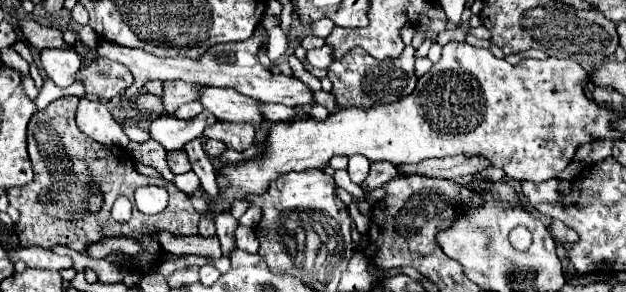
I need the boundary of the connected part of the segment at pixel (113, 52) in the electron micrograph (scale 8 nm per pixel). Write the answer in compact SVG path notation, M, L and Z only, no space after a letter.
M258 30L250 40L242 40L242 42L226 42L222 46L214 46L214 50L206 50L206 54L198 60L198 62L190 62L188 58L154 58L152 54L146 54L144 50L138 48L126 48L120 46L116 42L108 42L104 38L98 38L96 42L96 54L102 58L110 58L114 62L120 62L124 66L130 68L130 72L134 74L134 86L130 86L130 90L126 90L126 98L132 102L136 94L142 92L144 84L148 80L182 80L182 82L190 82L190 84L204 84L204 86L222 86L222 88L236 88L240 94L252 96L260 102L272 102L272 104L284 104L284 106L304 106L314 102L312 98L312 90L302 84L296 78L288 78L288 76L274 76L270 70L266 70L260 60L258 60L258 50L260 50L260 42L258 42Z

